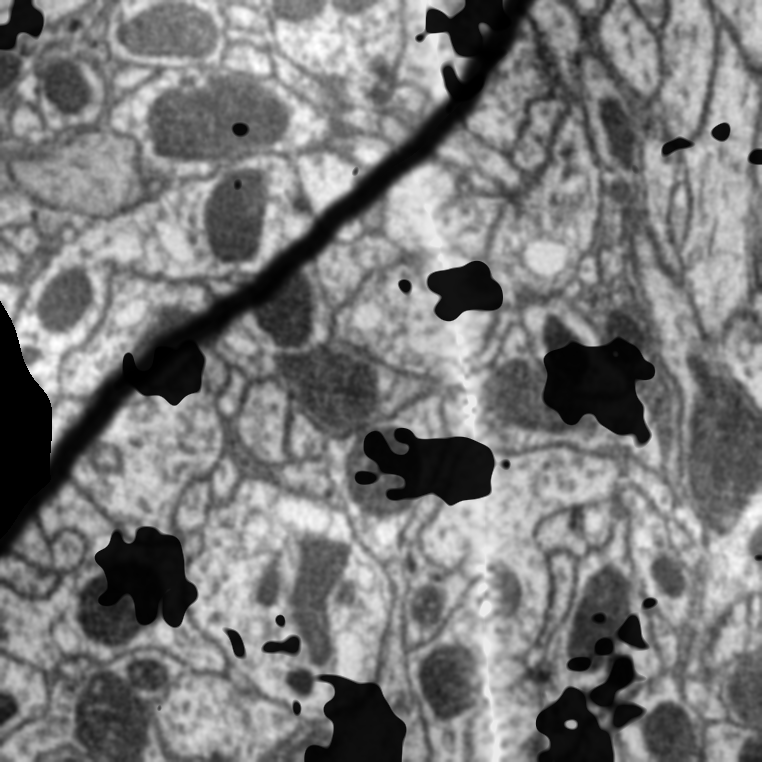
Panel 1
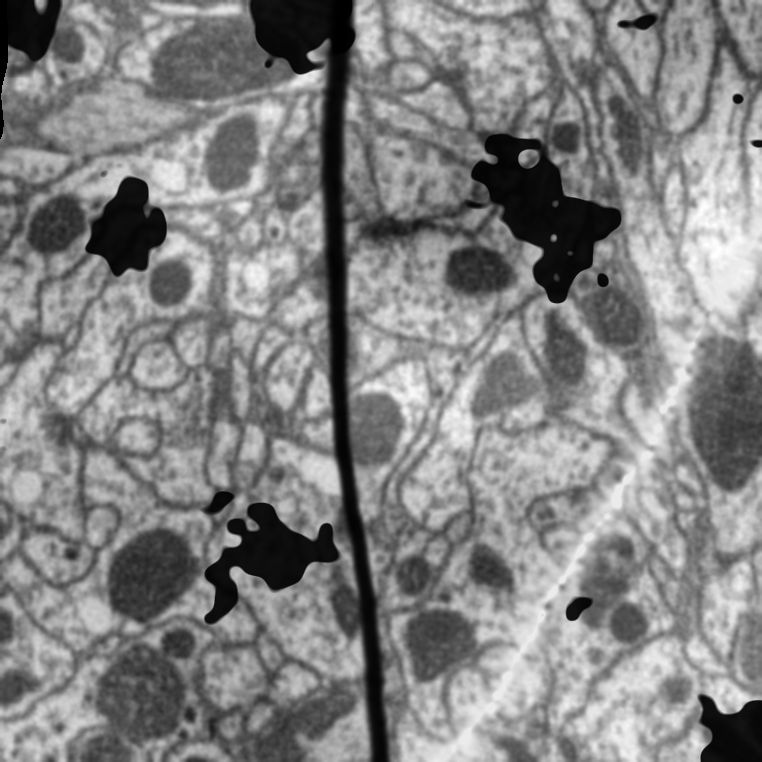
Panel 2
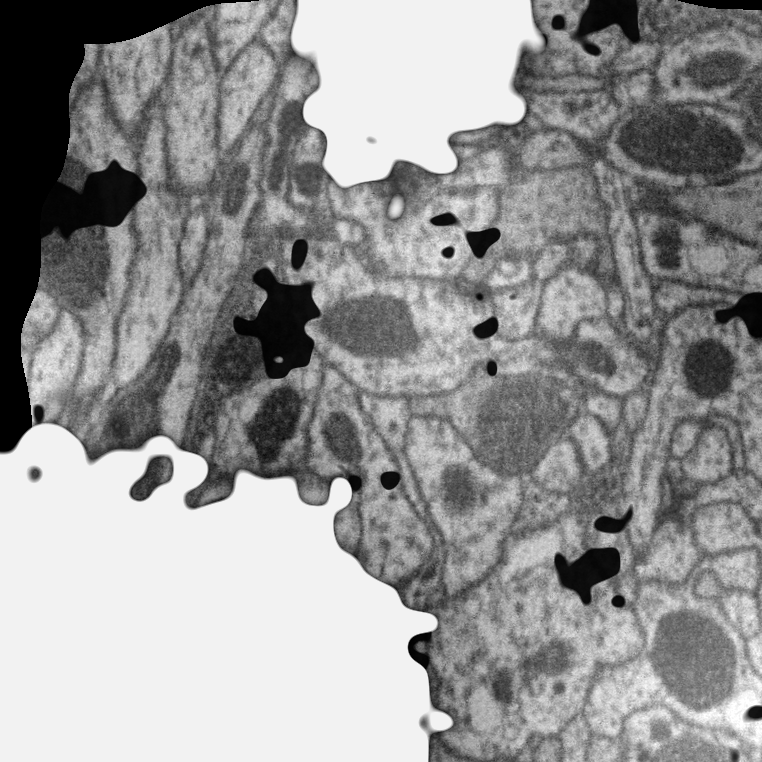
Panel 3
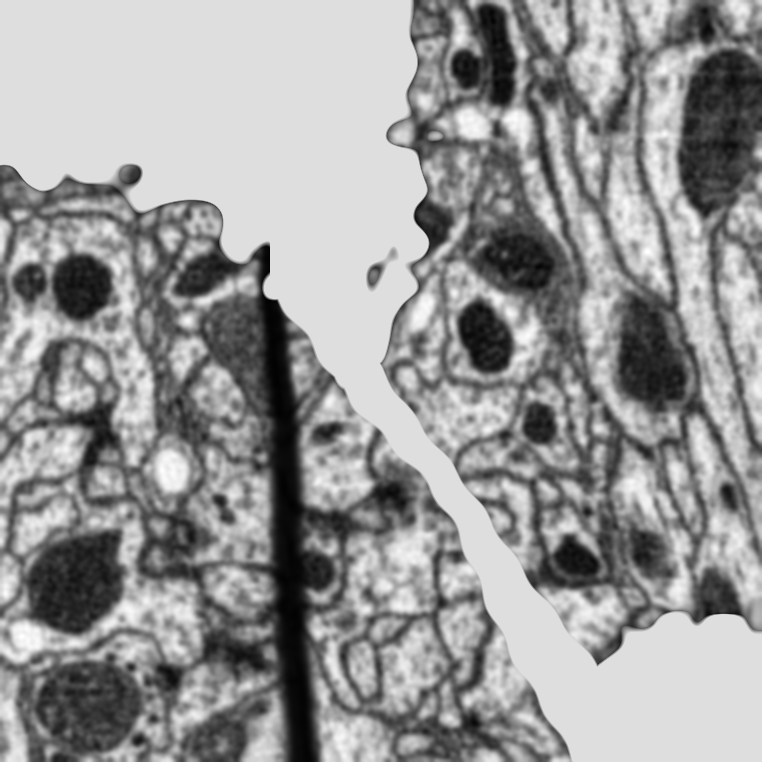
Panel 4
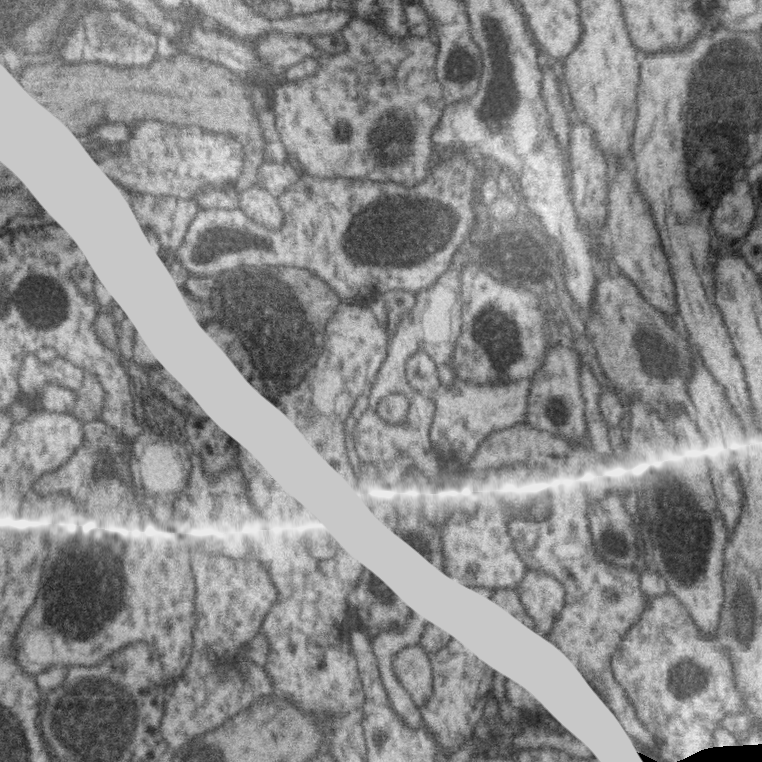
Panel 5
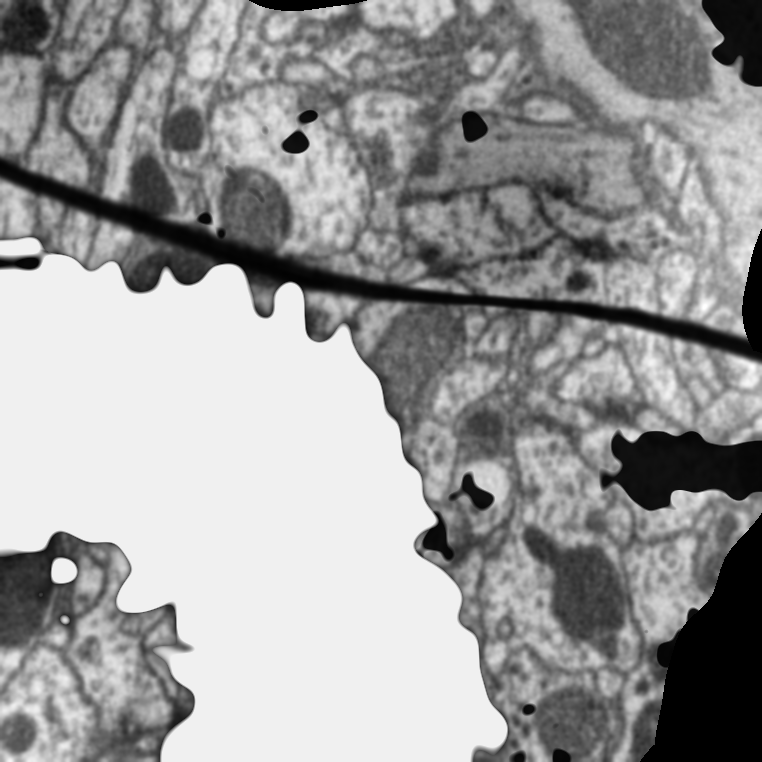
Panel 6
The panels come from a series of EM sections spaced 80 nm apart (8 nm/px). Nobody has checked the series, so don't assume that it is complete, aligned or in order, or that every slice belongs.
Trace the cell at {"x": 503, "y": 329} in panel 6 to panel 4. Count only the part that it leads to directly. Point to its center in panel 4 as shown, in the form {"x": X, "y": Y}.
{"x": 186, "y": 353}

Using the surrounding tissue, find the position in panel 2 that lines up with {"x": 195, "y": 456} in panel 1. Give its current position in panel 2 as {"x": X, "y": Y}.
{"x": 222, "y": 422}

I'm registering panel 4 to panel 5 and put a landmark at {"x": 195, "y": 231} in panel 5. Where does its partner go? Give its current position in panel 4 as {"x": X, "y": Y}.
{"x": 192, "y": 257}

